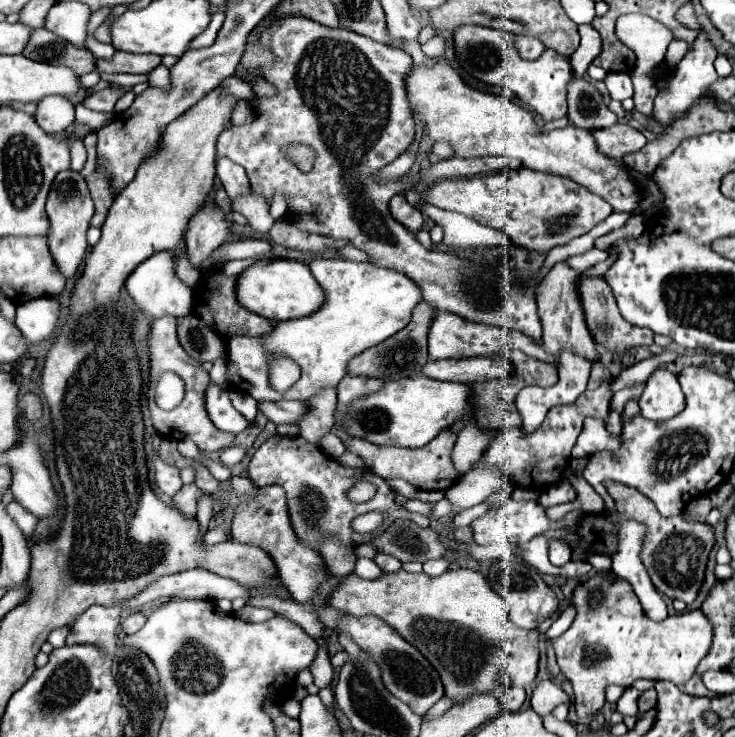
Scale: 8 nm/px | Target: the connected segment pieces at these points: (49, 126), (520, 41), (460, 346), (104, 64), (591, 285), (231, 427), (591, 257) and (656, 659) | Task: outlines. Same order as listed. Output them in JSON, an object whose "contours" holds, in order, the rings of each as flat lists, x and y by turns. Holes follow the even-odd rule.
{"contours":[[[46,96,38,102,34,120,48,134,64,132,74,122,74,104,64,96]],[[514,36,514,42,516,42,516,48,518,48,520,56,524,56,526,60,532,60,532,58,536,58,536,56,540,56,544,52,544,46,536,38]],[[436,310,430,322,430,330,428,330,428,356,430,360,444,360,444,358,472,358,472,356,492,356,498,354,502,350,512,350,512,348,520,348,524,350,528,356,534,356,554,368,560,368,560,360,556,356,548,356,548,352,544,350,544,346,540,342,536,342,534,338,526,336,524,332,518,330,504,330,500,326,488,326,488,324,478,324,472,320,466,320,462,316,456,316,452,312,442,312]],[[116,52,112,60,98,60,96,68,98,72,108,74,150,74,156,66,160,66,160,56,132,56,128,52]],[[582,278,582,286,580,286,580,292,582,292,582,304,584,304,584,310,586,310,586,322,588,322,588,328,590,328,590,334,596,342,602,342,606,344,610,350,618,352,626,346,634,346,634,344,652,344,652,338,654,338,654,332,648,330,648,328,638,328,638,326,632,326,628,324,618,308,616,308,616,302,614,302,614,296,612,296,612,290,608,288,608,284,602,280,602,278,594,278,594,280,588,280,588,278]],[[210,382,208,388,206,388,206,394,204,394,204,400,206,400,208,418,222,432,238,434,238,432,242,432,248,426,246,418,240,412,236,412,234,406,230,404,226,388,220,388,218,384]],[[594,248,594,250,588,250,586,254,580,254,580,256,572,256,572,258,568,258,568,264,574,264,576,270,584,272,586,268,590,268,590,266,594,266,596,262,602,262,602,260,606,260,606,254]],[[596,572,575,588,570,602,576,606,576,618,562,636,552,640,552,646,562,674,572,684,580,718,594,716,604,706,604,690,610,684,632,686,642,678,686,684,712,646,712,624,700,608,668,614,662,622,654,622,624,578,610,582,604,572],[596,588,604,590,604,600,592,608,588,596]]]}

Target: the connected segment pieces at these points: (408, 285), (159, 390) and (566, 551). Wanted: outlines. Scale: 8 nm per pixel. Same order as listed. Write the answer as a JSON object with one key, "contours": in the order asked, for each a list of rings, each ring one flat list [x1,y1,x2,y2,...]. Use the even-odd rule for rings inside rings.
{"contours":[[[316,258,310,262,310,270,316,276,318,284,324,290,324,304,302,318,294,320,284,320,276,322,270,334,264,336,234,336,228,340,228,382,236,388,242,388,242,382,246,380,246,394,250,394,256,400,308,400,312,392,318,392,326,384,338,386,338,382,344,378,348,362,358,356,360,352,384,342,386,338,394,336,398,330,402,330,412,314,412,308,422,300,420,288,406,278,402,272,388,270,388,268,378,268,370,262,350,262,350,260,322,260],[272,356,286,356,292,358,300,370,302,376,300,380,286,392,276,392,270,382,268,382,268,372,266,372,266,362]],[[164,372,156,384,156,394,154,394,156,404,164,410,172,410,182,401,182,396,184,396,182,380,176,374]],[[554,538,548,544,548,556,554,566,564,566,570,560,570,552,572,552,572,548,566,542,562,542,560,538]]]}

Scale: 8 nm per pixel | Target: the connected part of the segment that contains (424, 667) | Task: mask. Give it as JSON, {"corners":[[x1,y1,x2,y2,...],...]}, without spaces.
{"corners":[[348,616,338,626,336,632,348,632,358,647,368,652,376,660,376,664,380,664,382,678,384,678,384,684,388,686,388,690,392,690,394,696,404,700,412,708,412,712,416,712,418,716,424,716,428,712,428,708,432,708,444,696,440,676,432,668,432,664,412,644,408,644,392,626,388,626,384,620,380,620,376,616,360,618]]}

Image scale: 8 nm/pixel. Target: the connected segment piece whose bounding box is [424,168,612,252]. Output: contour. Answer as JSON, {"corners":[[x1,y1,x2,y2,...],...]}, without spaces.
{"corners":[[530,168,496,172,470,180,444,180,426,190,424,200,442,210,460,212,484,226,496,228,516,246,534,252,548,252,554,246,562,246,590,232,612,212,606,200,588,192,574,180,558,174,534,172]]}

